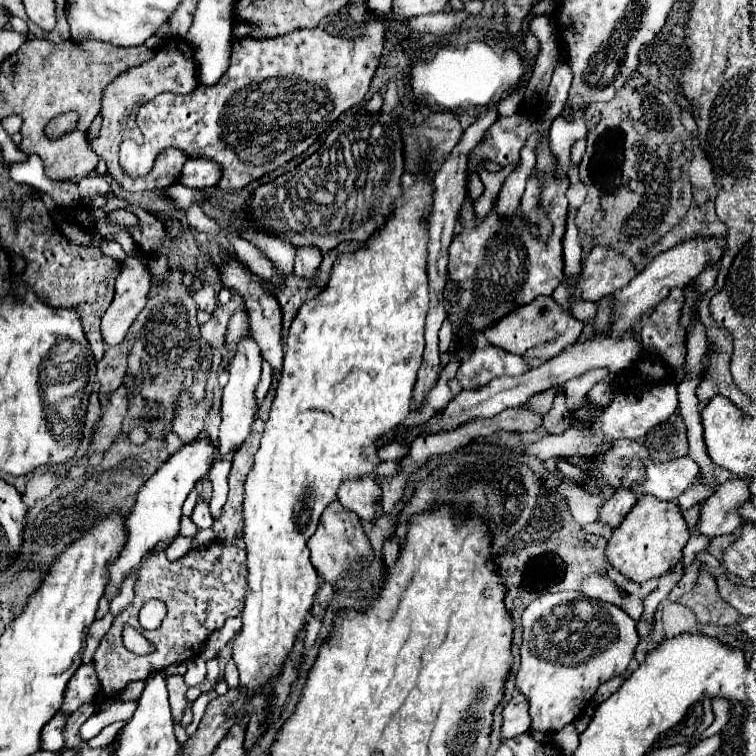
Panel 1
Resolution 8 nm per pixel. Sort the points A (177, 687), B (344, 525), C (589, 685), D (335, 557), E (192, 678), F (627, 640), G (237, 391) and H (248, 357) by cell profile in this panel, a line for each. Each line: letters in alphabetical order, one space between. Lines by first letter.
A
B D
C F
E
G H

